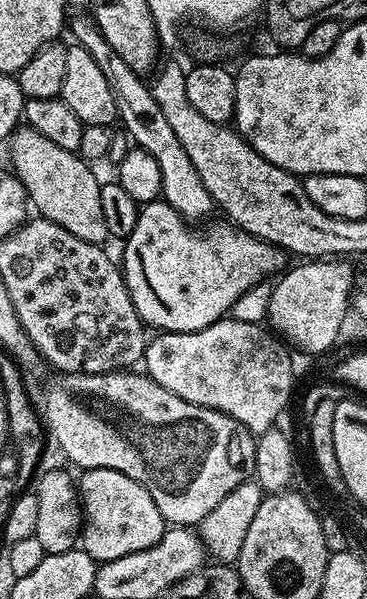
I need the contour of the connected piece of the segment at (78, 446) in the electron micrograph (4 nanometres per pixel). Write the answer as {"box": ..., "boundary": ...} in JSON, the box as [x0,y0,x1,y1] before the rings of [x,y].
{"box":[37,372,255,528],"boundary":[[[114,372],[108,374],[56,373],[54,375],[55,378],[48,380],[47,387],[43,390],[43,395],[37,398],[37,409],[41,415],[42,425],[45,427],[50,441],[52,438],[59,445],[60,452],[73,465],[79,466],[78,469],[80,471],[113,469],[116,472],[123,472],[125,476],[129,476],[131,480],[135,480],[137,484],[141,484],[142,488],[149,492],[153,498],[153,503],[157,504],[157,508],[160,509],[161,516],[167,524],[175,528],[198,527],[199,522],[205,520],[205,516],[209,516],[209,512],[213,512],[213,508],[217,508],[217,504],[221,504],[221,500],[225,500],[225,496],[229,496],[229,492],[233,492],[233,488],[240,486],[248,477],[255,461],[255,438],[237,420],[233,420],[216,410],[201,408],[197,404],[189,404],[189,400],[181,400],[181,396],[173,396],[173,392],[161,388],[161,384],[157,384],[147,377],[146,373],[131,373],[135,372]]]}

